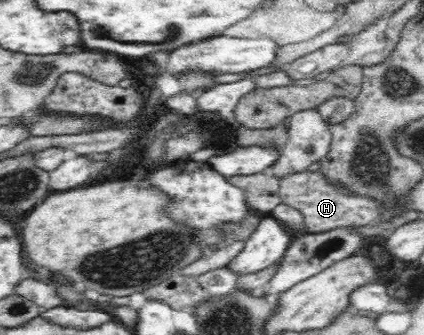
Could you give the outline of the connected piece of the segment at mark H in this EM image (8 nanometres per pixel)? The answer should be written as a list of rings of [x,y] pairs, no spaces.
[[[319,170],[316,172],[301,171],[297,174],[287,175],[279,183],[280,200],[296,208],[303,214],[307,223],[307,232],[320,233],[339,228],[357,228],[376,224],[383,214],[377,201],[363,196],[347,195],[345,189],[333,187]]]

